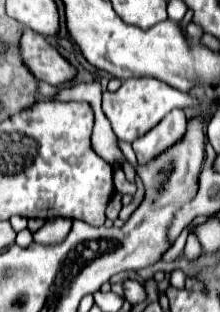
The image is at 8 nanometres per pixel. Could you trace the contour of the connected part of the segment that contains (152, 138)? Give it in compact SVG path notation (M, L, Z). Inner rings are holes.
M173 109L155 129L151 129L151 133L147 133L147 137L139 137L139 141L135 141L133 151L137 155L137 163L147 163L151 157L157 157L163 149L179 141L179 137L183 137L185 125L185 113L181 109Z

